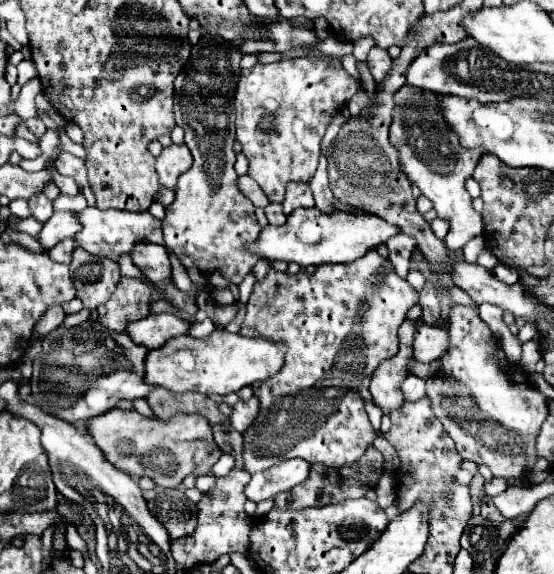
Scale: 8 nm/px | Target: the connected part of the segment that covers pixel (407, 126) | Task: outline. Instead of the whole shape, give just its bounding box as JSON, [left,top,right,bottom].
[389,86,483,252]

